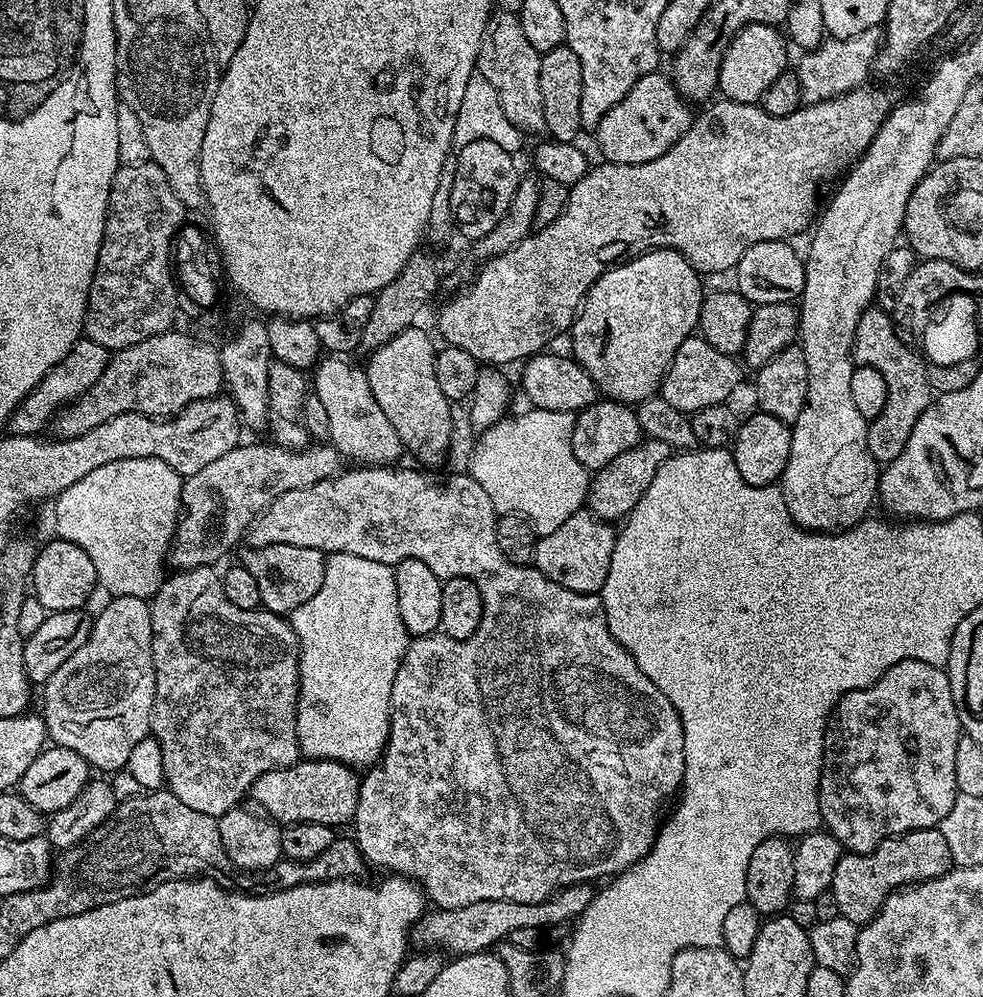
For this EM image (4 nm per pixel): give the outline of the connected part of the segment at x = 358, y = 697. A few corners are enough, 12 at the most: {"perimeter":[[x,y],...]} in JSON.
{"perimeter":[[331,553],[290,613],[301,755],[388,743],[410,643],[393,565]]}

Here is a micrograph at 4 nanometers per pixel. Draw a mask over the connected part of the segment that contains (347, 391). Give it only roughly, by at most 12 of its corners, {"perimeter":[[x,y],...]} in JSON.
{"perimeter":[[328,354],[310,376],[328,440],[360,466],[405,455],[363,367]]}

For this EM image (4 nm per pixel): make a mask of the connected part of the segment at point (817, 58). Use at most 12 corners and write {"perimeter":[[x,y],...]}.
{"perimeter":[[879,27],[825,39],[794,68],[804,104],[859,88],[884,42]]}

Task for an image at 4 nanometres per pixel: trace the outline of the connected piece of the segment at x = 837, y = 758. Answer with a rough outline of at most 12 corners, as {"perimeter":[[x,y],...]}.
{"perimeter":[[902,660],[825,731],[848,852],[935,828],[962,735],[943,667]]}

